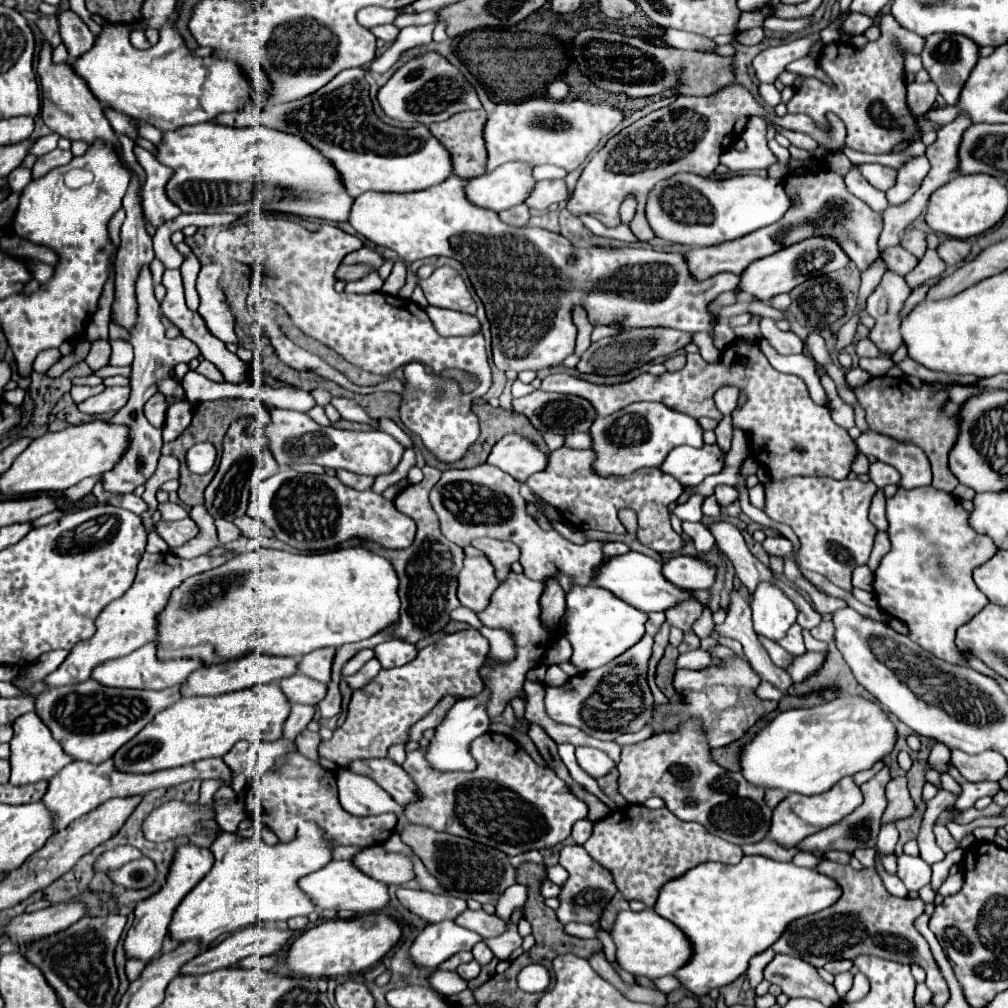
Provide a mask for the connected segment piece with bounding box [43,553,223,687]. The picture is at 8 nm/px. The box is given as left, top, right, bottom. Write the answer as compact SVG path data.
M145 553L139 563L137 577L135 577L131 589L119 601L113 601L111 605L107 605L107 609L103 609L103 613L97 617L95 635L87 641L79 641L79 645L75 645L75 649L69 651L67 659L59 665L59 669L55 669L51 675L47 675L43 679L43 683L47 687L63 687L63 685L83 683L89 679L91 671L95 667L99 667L101 663L105 663L109 659L125 657L131 651L139 649L141 645L153 641L155 639L155 615L167 603L171 589L175 589L175 585L181 585L183 579L187 579L195 573L213 569L215 565L221 565L221 563L223 563L223 557L201 555L201 557L187 561L187 559L177 557L175 553L161 553L161 555Z

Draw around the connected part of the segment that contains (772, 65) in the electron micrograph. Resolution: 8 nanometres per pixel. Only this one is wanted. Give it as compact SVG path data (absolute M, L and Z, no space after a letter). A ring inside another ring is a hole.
M811 33L811 35L799 37L795 41L789 41L789 43L761 51L753 59L753 69L755 69L757 81L759 83L773 83L777 79L777 75L785 69L787 63L807 57L817 41L821 41L819 33Z

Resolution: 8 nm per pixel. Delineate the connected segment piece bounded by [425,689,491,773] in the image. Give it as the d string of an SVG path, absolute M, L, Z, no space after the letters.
M487 689L471 699L463 699L457 701L447 715L443 717L443 721L435 727L435 733L429 741L429 747L425 751L425 759L429 761L429 765L435 771L473 771L477 761L471 755L471 741L477 739L479 735L489 731L489 723L491 719L487 717L485 709L483 709L483 701L487 701Z

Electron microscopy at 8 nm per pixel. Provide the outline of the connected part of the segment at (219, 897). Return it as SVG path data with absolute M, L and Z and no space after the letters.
M303 823L297 839L291 843L277 843L271 847L259 835L243 839L233 833L223 833L213 841L211 851L215 855L211 871L187 893L169 923L169 935L177 943L197 941L199 945L211 945L223 935L251 927L259 921L277 923L297 915L309 915L313 905L297 887L297 881L327 865L333 849L321 837L315 823Z

